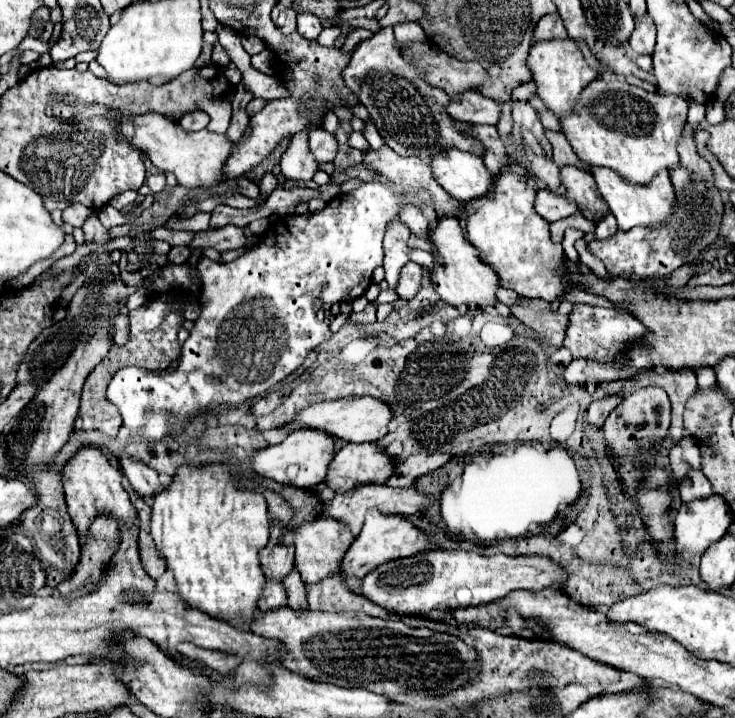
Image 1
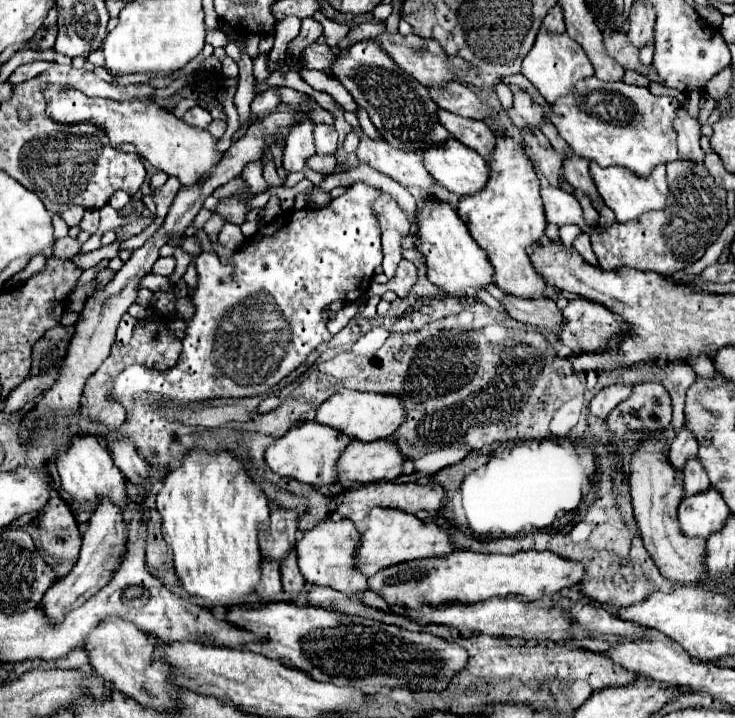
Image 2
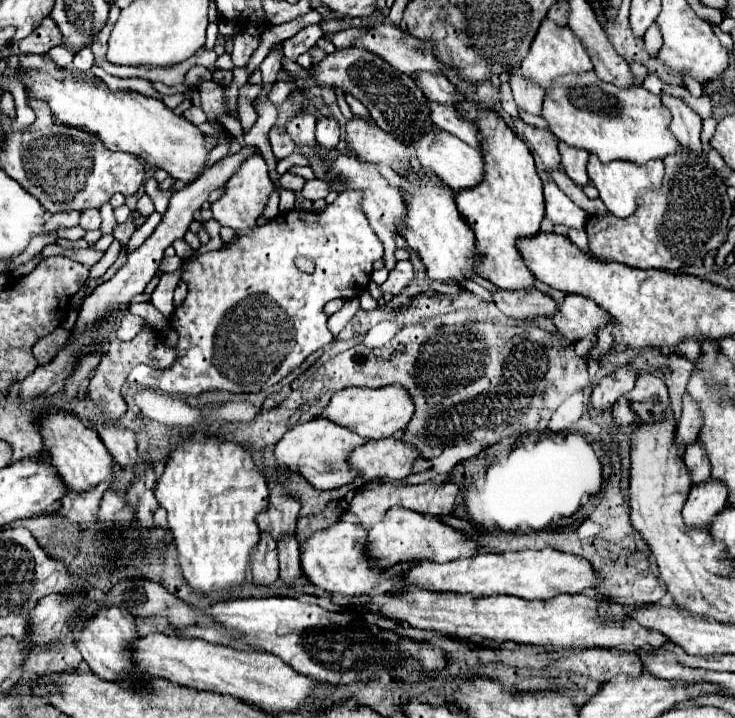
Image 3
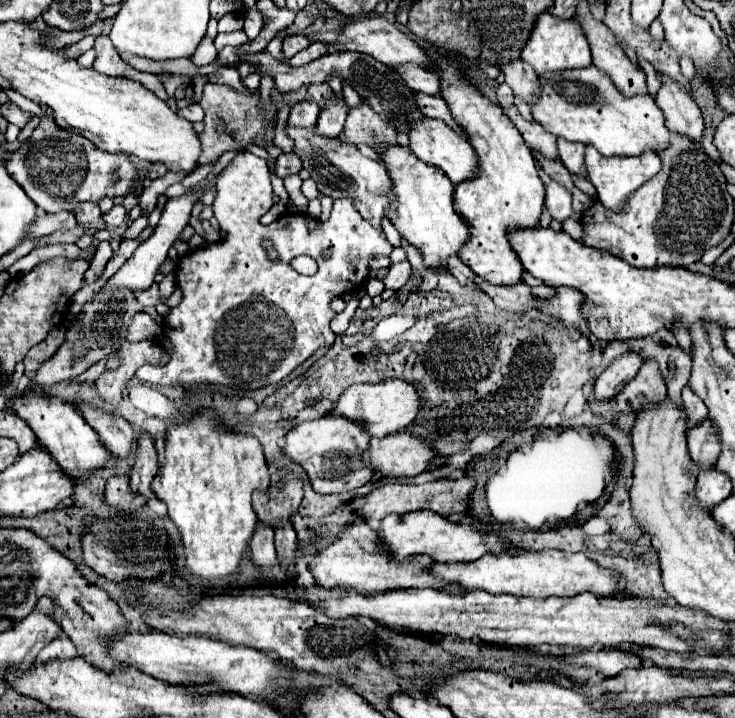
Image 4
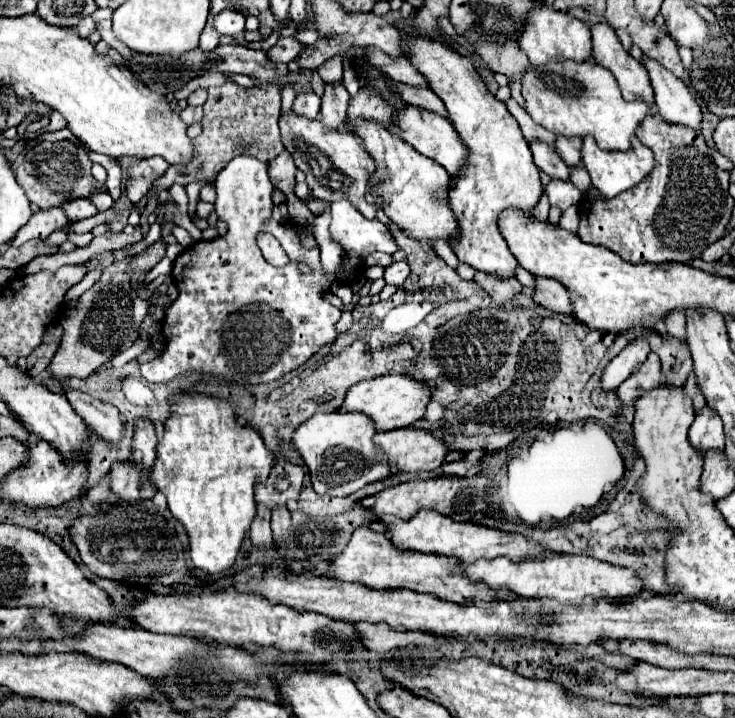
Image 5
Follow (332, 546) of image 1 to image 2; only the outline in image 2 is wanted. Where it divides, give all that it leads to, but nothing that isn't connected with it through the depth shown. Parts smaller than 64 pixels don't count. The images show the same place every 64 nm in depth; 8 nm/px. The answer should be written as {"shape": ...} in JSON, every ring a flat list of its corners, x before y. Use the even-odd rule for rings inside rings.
{"shape":[[326,520,314,530,306,532,302,540,296,542,298,566,306,582,316,586,330,586,344,594,356,594,368,590,368,576,356,568,356,546,360,542,360,532,350,520]]}

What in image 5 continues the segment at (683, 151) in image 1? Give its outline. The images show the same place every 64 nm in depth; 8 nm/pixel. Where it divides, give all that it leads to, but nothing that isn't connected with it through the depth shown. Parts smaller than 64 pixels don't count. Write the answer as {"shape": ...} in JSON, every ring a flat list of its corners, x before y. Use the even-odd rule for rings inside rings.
{"shape":[[642,56,642,64,650,74,652,88,656,94,656,106,662,118,670,124,682,124,692,130,700,130,702,112,690,88,656,60]]}

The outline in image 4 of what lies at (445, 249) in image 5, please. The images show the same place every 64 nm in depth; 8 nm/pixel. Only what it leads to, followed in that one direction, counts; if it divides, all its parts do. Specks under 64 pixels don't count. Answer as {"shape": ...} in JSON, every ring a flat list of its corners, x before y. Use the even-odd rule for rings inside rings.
{"shape":[[458,256,450,257,446,262,446,266,450,270,461,272,468,279,475,280,476,278,476,274,474,274,474,272,472,272,472,270,470,270]]}

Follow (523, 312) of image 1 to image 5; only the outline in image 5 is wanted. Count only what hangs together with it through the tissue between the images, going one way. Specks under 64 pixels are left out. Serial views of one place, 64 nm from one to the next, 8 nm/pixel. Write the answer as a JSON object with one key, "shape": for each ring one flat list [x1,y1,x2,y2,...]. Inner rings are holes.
{"shape":[[476,272,474,280,492,296,494,302,498,304,510,304,510,300,514,298,514,294,520,294,522,284,512,278,512,280,500,280,500,276,486,276,484,272]]}

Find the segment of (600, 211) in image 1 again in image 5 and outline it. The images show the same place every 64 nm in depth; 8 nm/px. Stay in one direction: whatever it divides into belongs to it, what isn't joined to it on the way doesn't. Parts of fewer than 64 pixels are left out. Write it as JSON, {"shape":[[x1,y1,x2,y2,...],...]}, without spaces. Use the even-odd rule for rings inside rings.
{"shape":[[558,136,556,138,556,150,560,158,572,168,572,166,582,166,582,156,580,156,580,138,568,138,568,136]]}

